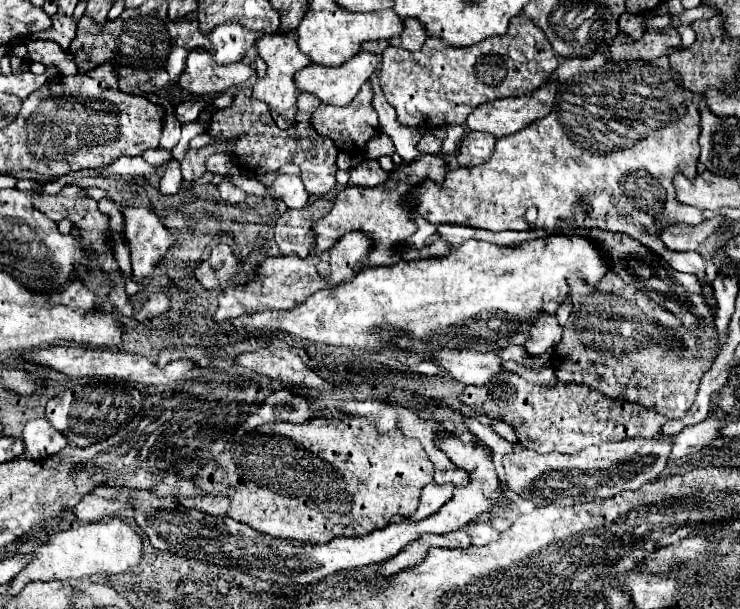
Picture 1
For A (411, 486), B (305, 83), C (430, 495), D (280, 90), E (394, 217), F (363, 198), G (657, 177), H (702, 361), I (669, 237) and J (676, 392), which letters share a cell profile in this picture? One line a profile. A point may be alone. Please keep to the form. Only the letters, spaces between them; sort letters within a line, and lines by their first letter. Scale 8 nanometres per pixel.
A
B
C
D
E F
G
H J
I

